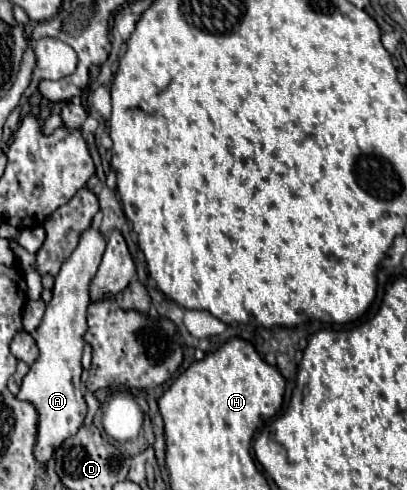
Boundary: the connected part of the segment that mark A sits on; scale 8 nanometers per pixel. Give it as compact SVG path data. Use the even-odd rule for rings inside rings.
M89 227L71 257L63 263L59 275L55 277L53 297L45 309L41 325L35 331L35 341L39 347L39 359L31 365L29 373L21 383L21 391L17 397L21 401L29 401L35 405L39 413L37 425L37 443L33 447L37 463L45 469L53 453L63 445L63 441L83 425L87 403L83 399L81 387L81 353L85 347L87 333L87 307L89 307L89 281L99 269L101 257L105 251L105 239L99 231Z

